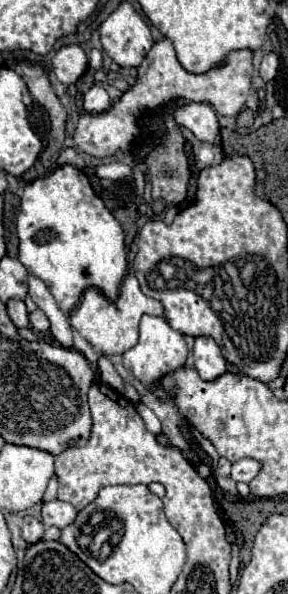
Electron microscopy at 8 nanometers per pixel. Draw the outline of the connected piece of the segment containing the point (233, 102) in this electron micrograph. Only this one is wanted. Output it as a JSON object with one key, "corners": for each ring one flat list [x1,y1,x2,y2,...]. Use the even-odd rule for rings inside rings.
{"corners":[[163,38,153,44,153,48,147,52,145,60,137,68,137,82,127,92,123,92,123,96,117,102,113,102,113,106,107,112,91,114,91,118,79,118,79,124,73,134,73,142,81,152,91,154,95,158,113,156,119,150,127,152,131,148,133,138,139,136,141,132,139,118,143,116,145,108,155,110,177,98,199,100,211,104,217,114,237,116,251,88,251,76,253,76,251,60,253,60,251,50,235,50,227,56,227,62,223,66,213,68,205,74,191,74,179,64,173,44,167,38]]}

